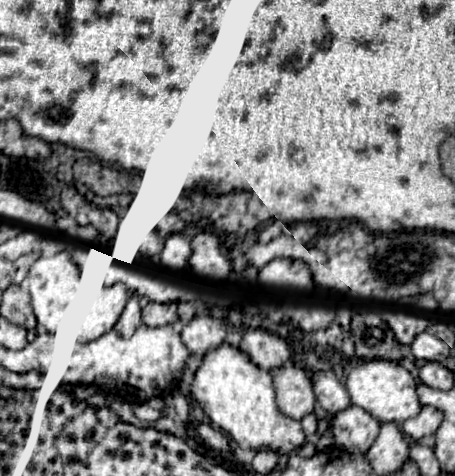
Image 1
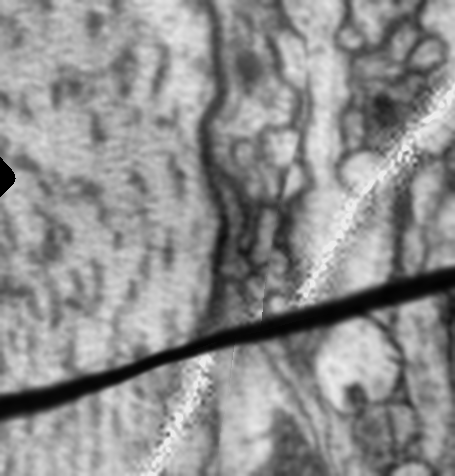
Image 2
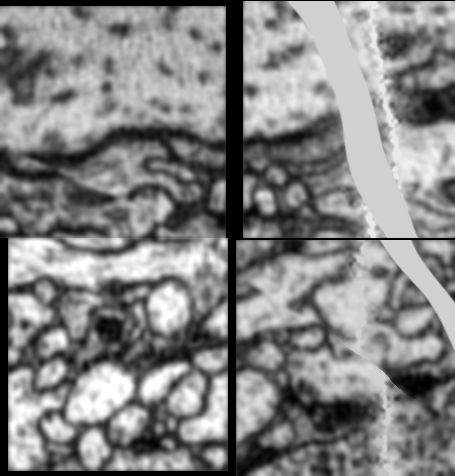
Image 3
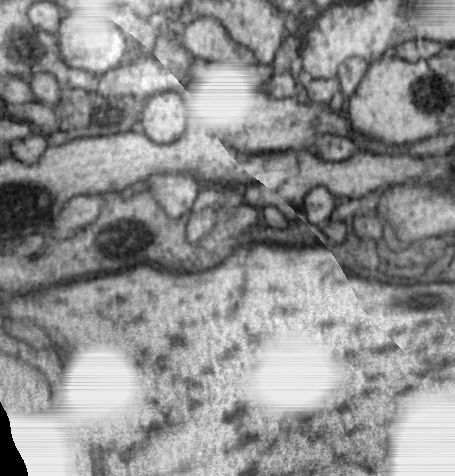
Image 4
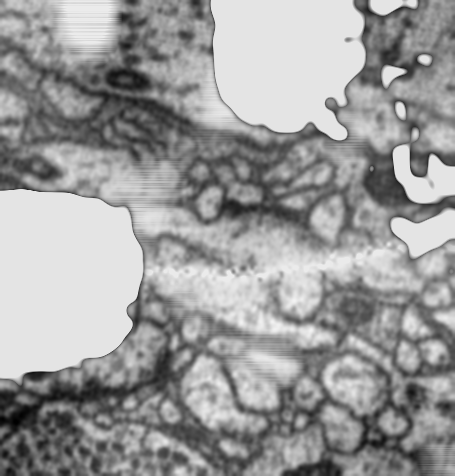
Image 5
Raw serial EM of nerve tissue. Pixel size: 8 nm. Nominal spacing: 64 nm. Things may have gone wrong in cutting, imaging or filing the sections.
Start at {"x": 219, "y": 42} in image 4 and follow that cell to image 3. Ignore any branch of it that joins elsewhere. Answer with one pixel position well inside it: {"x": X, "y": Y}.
{"x": 188, "y": 400}

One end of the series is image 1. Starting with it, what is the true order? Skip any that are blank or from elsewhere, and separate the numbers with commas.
1, 3, 2, 5, 4

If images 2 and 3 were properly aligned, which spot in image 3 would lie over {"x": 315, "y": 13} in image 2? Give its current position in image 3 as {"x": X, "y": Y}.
{"x": 13, "y": 262}

